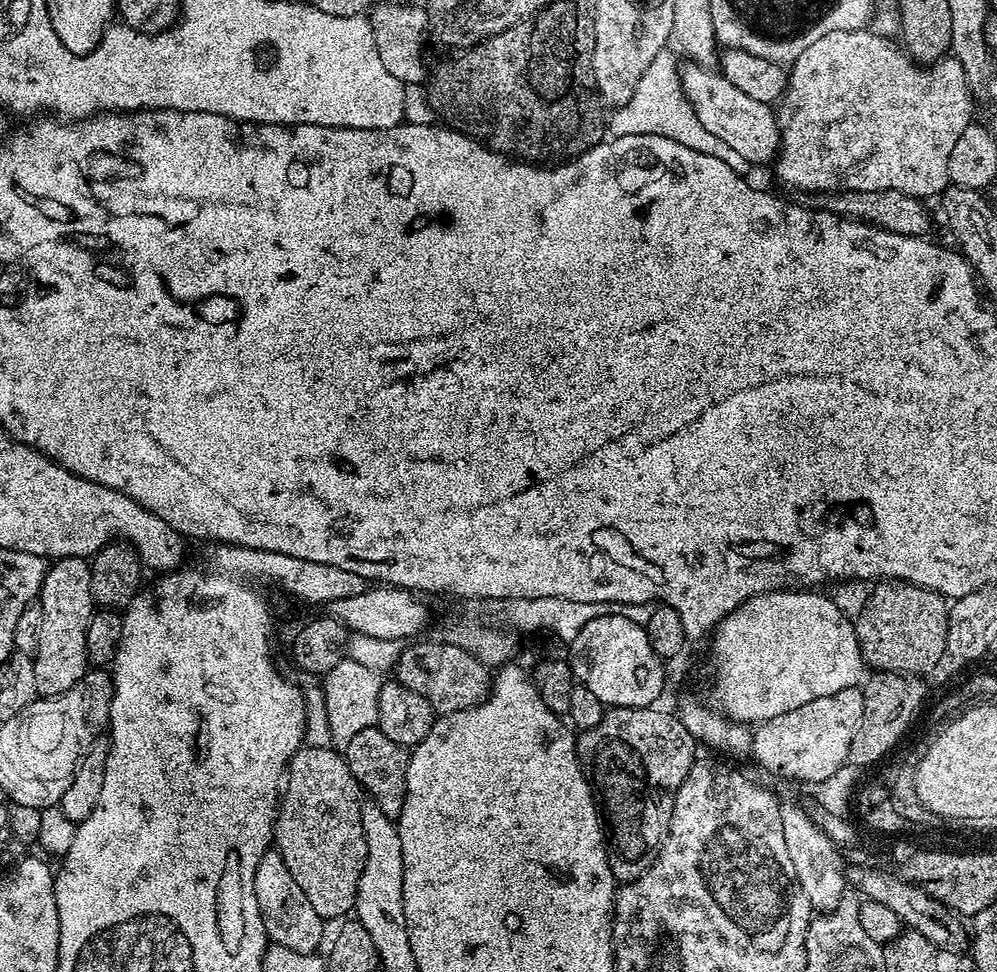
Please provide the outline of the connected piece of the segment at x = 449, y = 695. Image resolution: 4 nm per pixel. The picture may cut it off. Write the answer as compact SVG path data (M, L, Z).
M420 642L409 643L397 658L394 667L394 674L396 674L394 676L395 683L414 690L414 694L422 694L422 698L426 698L426 702L430 702L433 712L437 714L457 712L458 710L469 708L470 699L468 700L468 692L479 690L480 683L484 680L483 672L486 672L485 665L481 664L472 653L464 648L459 648L456 644L443 642L435 642L436 644L416 643Z

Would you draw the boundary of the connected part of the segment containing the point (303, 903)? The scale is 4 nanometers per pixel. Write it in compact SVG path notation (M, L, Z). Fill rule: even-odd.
M258 865L254 874L254 898L258 898L258 910L262 914L262 926L266 930L269 941L278 946L286 946L286 950L298 950L303 956L313 955L316 948L324 940L326 921L310 906L306 894L294 882L294 874L290 874L286 866Z

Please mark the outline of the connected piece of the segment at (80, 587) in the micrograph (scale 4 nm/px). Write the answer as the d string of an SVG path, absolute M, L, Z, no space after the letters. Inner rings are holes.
M82 556L59 557L49 567L40 587L38 603L42 608L42 622L36 635L34 682L41 697L57 696L74 682L78 682L89 671L86 654L86 630L94 611L94 601L90 590L91 563Z

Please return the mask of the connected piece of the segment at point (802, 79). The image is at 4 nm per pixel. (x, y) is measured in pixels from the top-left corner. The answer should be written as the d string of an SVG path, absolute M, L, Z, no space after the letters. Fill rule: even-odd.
M867 27L852 30L839 30L831 31L830 34L825 34L822 38L818 39L818 42L811 43L806 47L806 50L793 60L790 67L786 72L786 83L784 85L784 91L778 101L778 119L780 122L780 150L774 161L774 167L776 167L776 176L784 184L789 184L792 188L805 188L806 191L812 192L817 188L820 194L836 193L841 189L846 191L870 191L870 190L900 190L902 193L919 198L927 198L926 196L932 196L932 198L939 197L940 193L948 187L950 183L950 169L948 166L948 159L950 154L954 154L954 142L958 142L958 138L962 138L962 134L968 131L972 120L972 95L974 95L974 89L967 82L966 71L962 68L962 63L958 62L951 54L944 56L943 59L934 61L930 65L923 65L914 61L904 48L895 40L887 40L884 36L879 36L876 32L870 32Z

